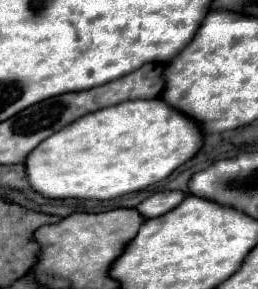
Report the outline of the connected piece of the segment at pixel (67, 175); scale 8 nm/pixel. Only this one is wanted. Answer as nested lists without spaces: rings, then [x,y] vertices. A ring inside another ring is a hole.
[[[161,98],[131,100],[91,112],[43,140],[25,160],[29,186],[45,198],[109,200],[165,180],[203,146],[197,122]]]

